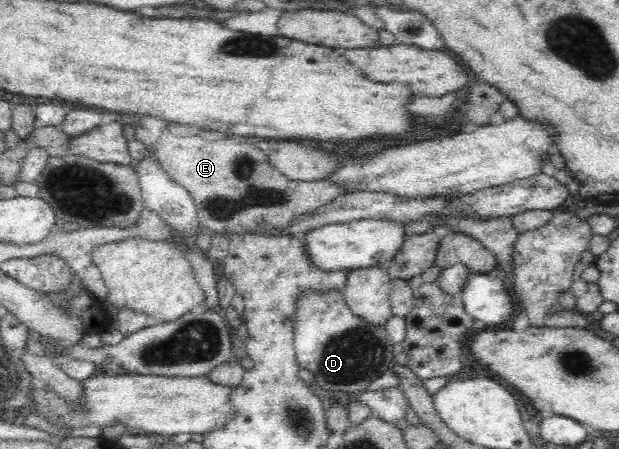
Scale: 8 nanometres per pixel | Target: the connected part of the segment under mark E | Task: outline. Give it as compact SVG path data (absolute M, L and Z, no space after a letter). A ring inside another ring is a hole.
M163 128L154 144L154 154L162 169L192 197L198 222L203 228L218 232L248 229L250 232L256 227L276 227L281 231L297 216L321 207L335 196L350 193L329 180L288 180L268 164L266 154L236 138L218 142L208 140L210 138L203 136L174 136L168 128Z

